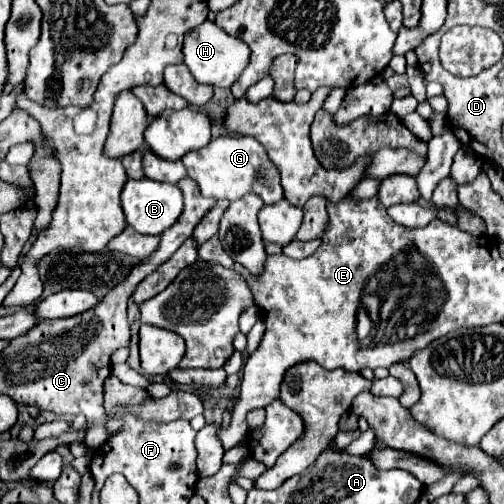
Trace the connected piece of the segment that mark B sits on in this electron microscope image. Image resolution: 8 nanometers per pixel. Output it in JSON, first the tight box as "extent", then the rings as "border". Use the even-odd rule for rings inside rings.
{"extent":[122,179,184,235],"border":[[[130,179],[122,191],[122,207],[124,207],[128,225],[132,225],[138,233],[162,235],[168,227],[172,227],[178,221],[178,217],[184,209],[184,199],[182,199],[182,191],[178,185],[158,183],[152,179],[144,179],[144,181]]]}

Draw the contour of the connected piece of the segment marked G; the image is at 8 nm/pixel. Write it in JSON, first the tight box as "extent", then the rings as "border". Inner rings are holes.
{"extent":[182,137,284,203],"border":[[[218,137],[210,141],[204,149],[198,149],[196,153],[186,153],[182,163],[188,169],[188,177],[200,185],[204,197],[236,201],[250,191],[260,195],[264,203],[276,203],[284,197],[276,165],[268,159],[266,149],[252,137]],[[260,167],[264,167],[264,171],[260,171]]]}

